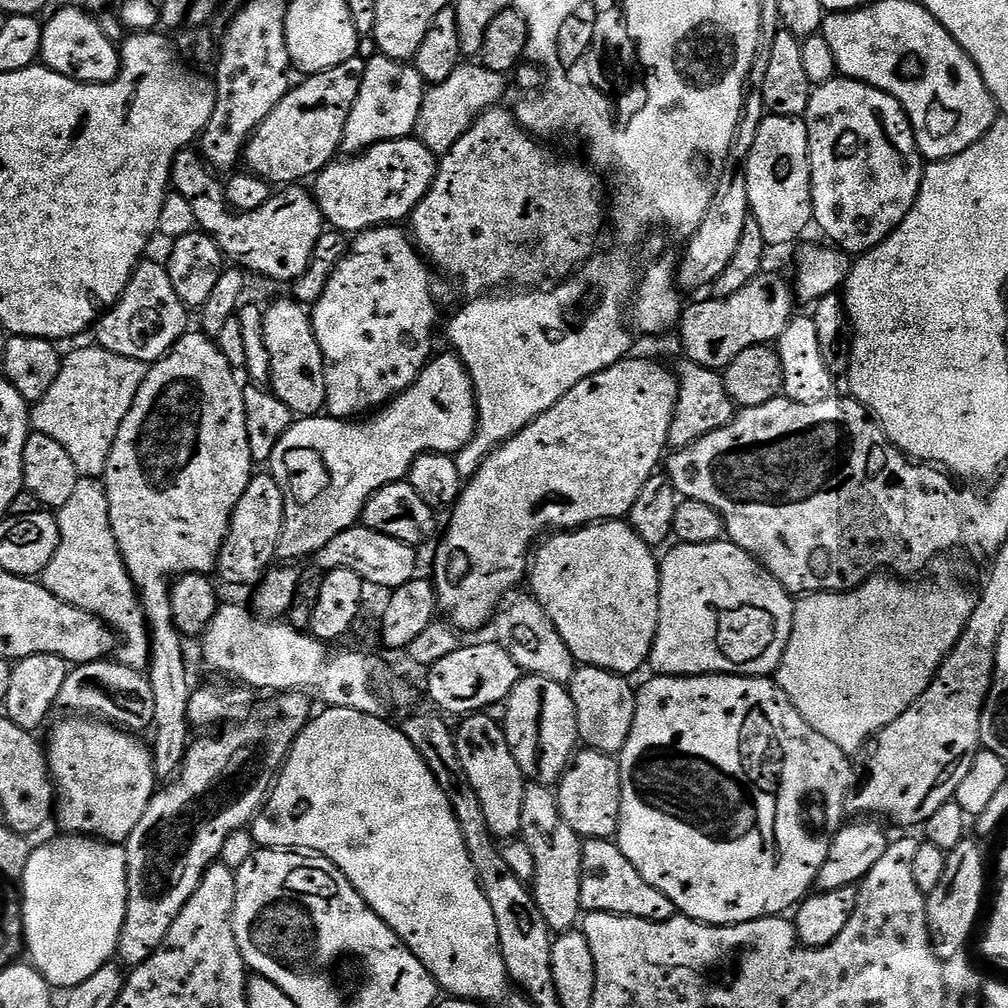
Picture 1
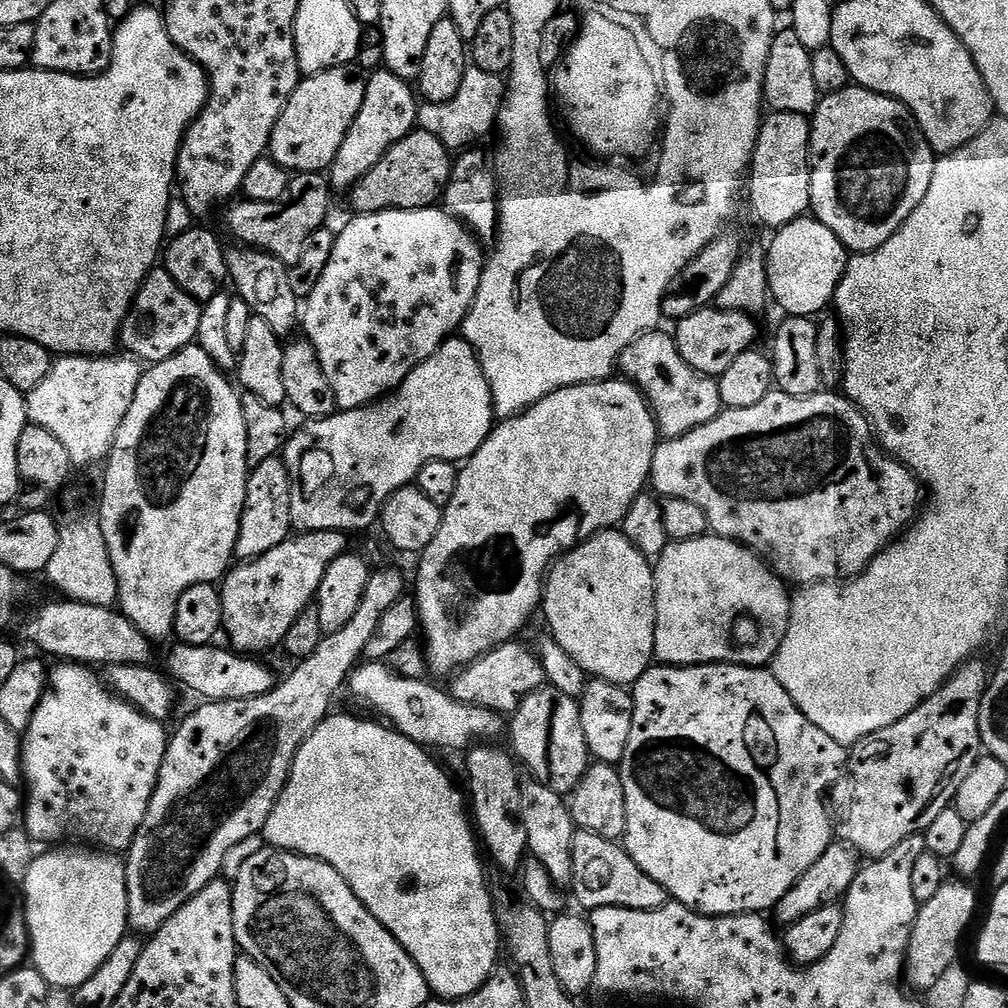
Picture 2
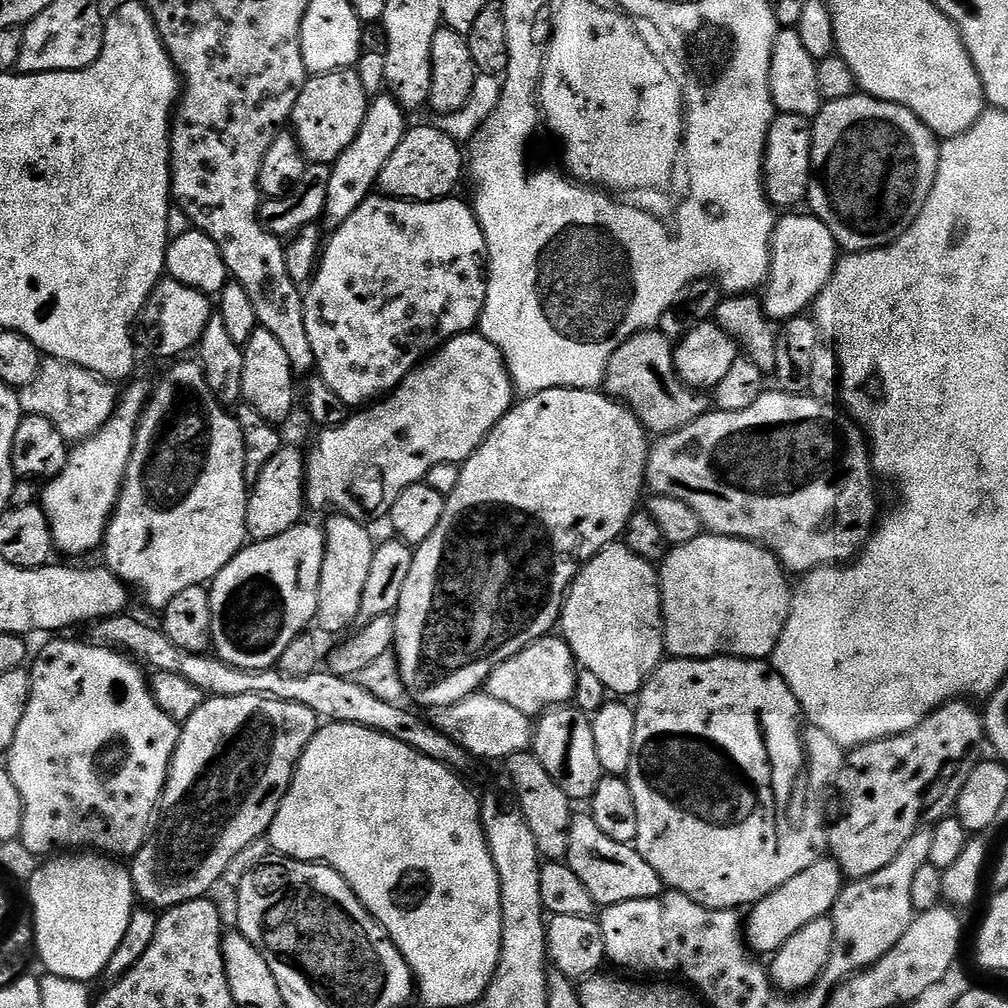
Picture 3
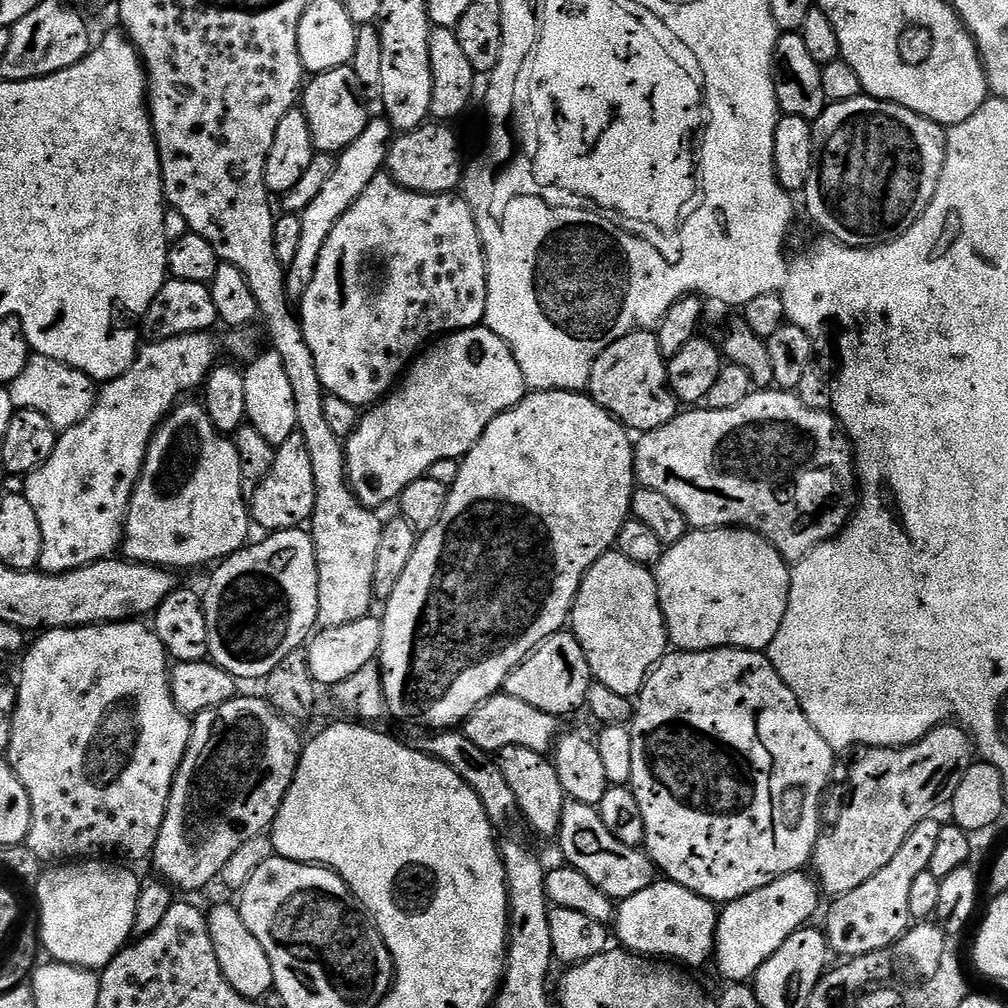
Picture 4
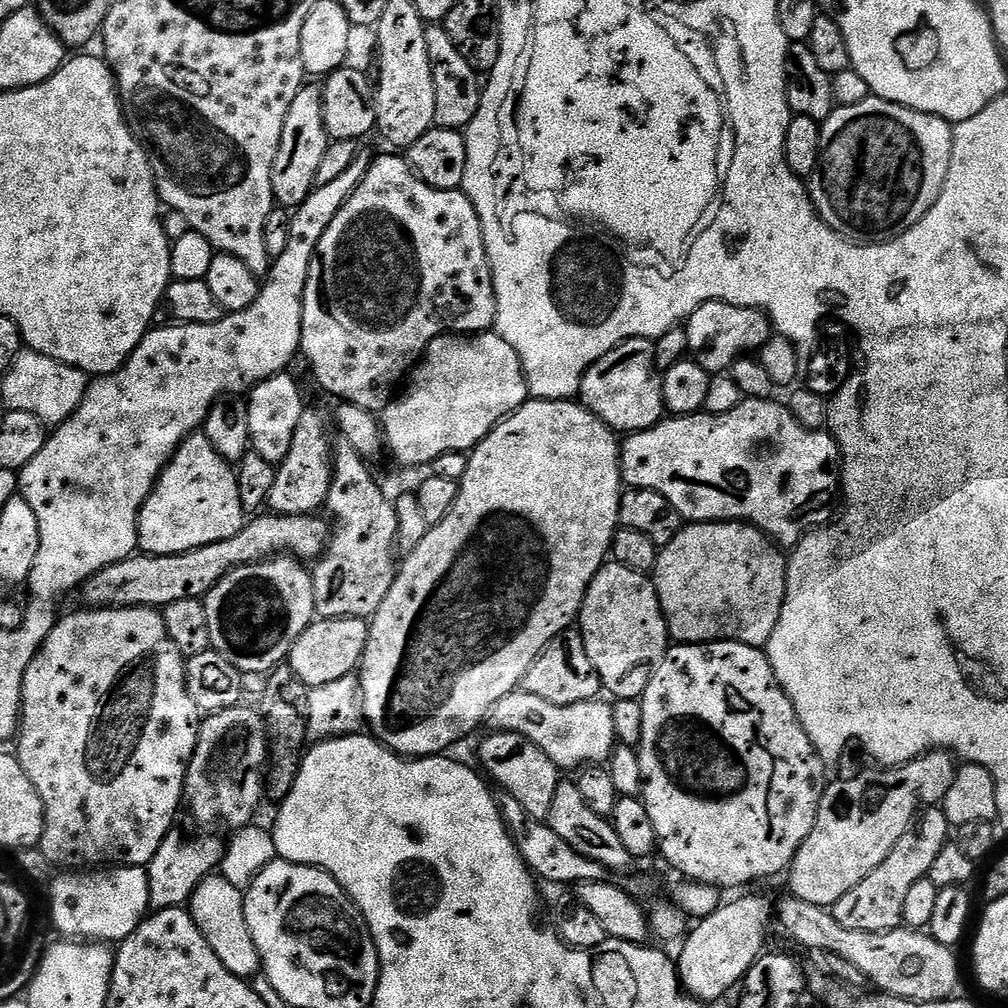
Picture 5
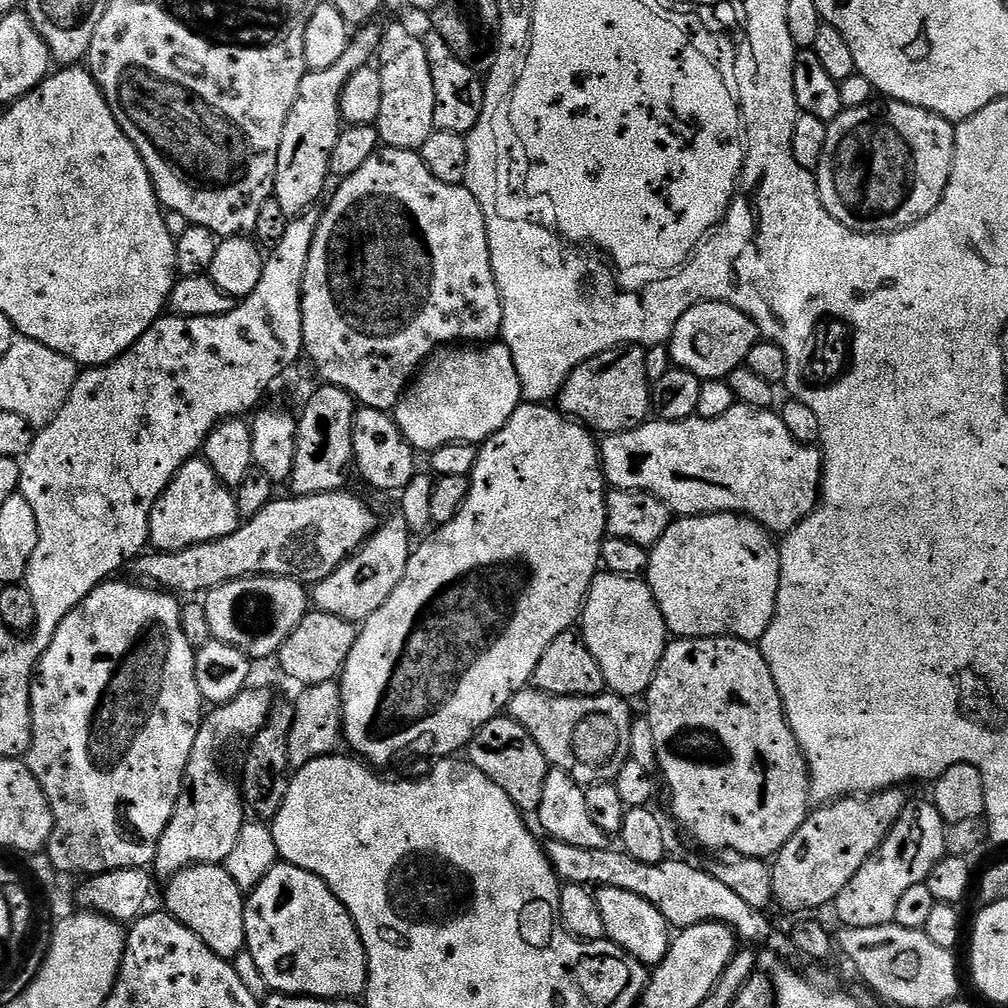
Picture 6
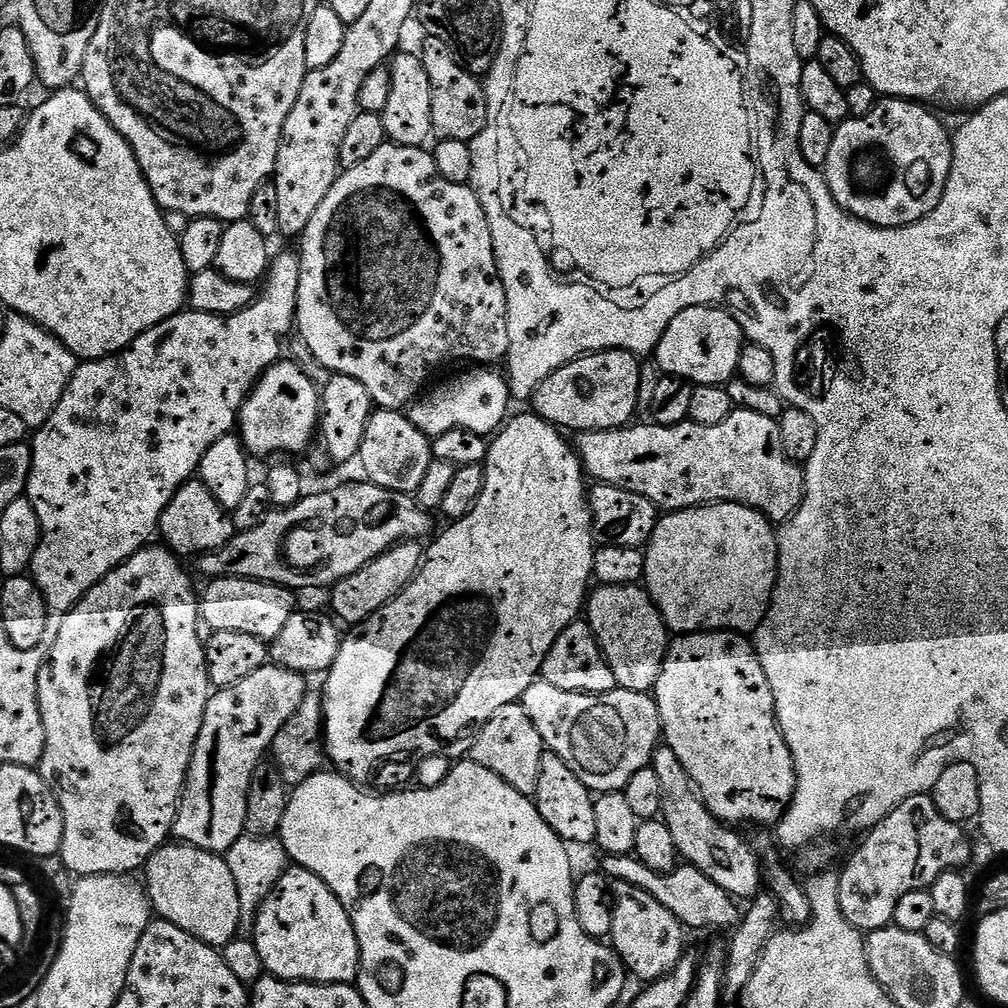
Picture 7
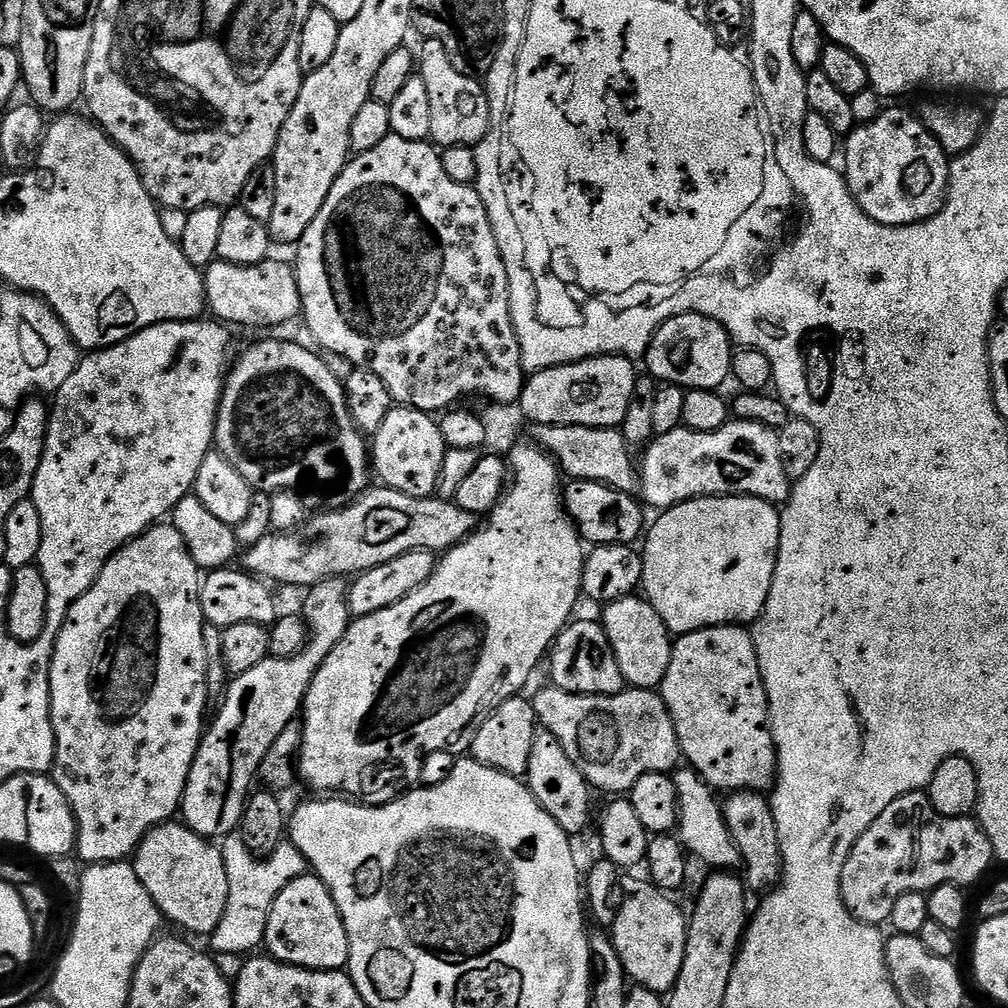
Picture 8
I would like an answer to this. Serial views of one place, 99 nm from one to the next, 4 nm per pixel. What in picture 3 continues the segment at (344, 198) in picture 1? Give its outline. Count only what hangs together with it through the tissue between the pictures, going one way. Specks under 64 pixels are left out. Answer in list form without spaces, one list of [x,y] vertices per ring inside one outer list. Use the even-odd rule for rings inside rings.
[[[424,124],[405,131],[398,150],[394,150],[386,166],[382,166],[378,188],[393,200],[413,200],[415,204],[447,200],[455,193],[452,191],[459,186],[460,175],[463,177],[465,172],[466,156],[461,145],[440,127]]]

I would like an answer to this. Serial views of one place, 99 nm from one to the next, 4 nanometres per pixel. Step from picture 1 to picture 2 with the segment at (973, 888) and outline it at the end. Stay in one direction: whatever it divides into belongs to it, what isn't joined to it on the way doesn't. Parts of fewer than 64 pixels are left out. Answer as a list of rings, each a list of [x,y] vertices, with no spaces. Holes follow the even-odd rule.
[[[960,878],[945,879],[942,890],[938,890],[938,894],[934,894],[934,898],[930,898],[930,902],[919,905],[916,920],[912,923],[908,956],[904,960],[904,976],[917,988],[917,990],[915,989],[917,993],[927,994],[934,986],[934,982],[938,982],[938,978],[942,978],[942,974],[946,974],[946,970],[950,970],[950,966],[957,963],[959,956],[956,955],[960,952],[960,943],[963,942],[964,935],[967,934],[968,927],[971,926],[972,919],[976,916],[976,892],[968,884],[971,883]]]

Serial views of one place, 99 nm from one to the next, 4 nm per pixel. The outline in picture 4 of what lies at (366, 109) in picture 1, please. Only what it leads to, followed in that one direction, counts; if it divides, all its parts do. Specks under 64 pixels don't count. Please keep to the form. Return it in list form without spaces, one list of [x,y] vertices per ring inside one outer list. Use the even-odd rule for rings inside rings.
[[[369,119],[366,130],[362,130],[362,134],[358,134],[358,138],[354,138],[354,142],[350,142],[350,146],[346,146],[344,151],[336,156],[334,174],[330,174],[326,186],[322,186],[318,198],[314,198],[314,202],[310,202],[310,206],[306,206],[303,212],[299,213],[302,242],[298,242],[298,255],[294,262],[286,268],[288,295],[293,298],[303,296],[310,286],[314,270],[318,266],[318,258],[322,254],[322,246],[326,246],[326,238],[330,238],[330,230],[334,230],[342,214],[346,214],[346,210],[350,210],[350,206],[354,206],[354,202],[362,198],[362,190],[366,190],[366,186],[370,186],[370,182],[374,182],[374,178],[385,171],[388,149],[392,147],[394,139],[394,129],[387,119],[379,119]]]

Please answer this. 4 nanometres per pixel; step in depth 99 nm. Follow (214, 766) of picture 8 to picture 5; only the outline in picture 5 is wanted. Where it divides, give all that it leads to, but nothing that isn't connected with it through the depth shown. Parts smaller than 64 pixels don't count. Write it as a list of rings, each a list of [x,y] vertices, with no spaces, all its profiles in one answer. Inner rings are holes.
[[[179,830],[168,833],[168,837],[158,846],[158,854],[147,864],[150,882],[150,905],[155,911],[167,908],[182,908],[191,901],[194,890],[208,876],[221,867],[225,852],[225,841],[204,836],[201,840],[187,840]]]

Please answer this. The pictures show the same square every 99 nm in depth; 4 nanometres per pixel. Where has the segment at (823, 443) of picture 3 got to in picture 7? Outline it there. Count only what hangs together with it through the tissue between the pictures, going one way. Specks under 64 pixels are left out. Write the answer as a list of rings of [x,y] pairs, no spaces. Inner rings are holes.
[[[741,408],[733,410],[730,418],[718,426],[685,422],[667,428],[655,422],[647,423],[636,422],[623,428],[579,433],[574,447],[585,473],[601,484],[613,484],[622,490],[642,494],[642,498],[650,498],[657,509],[668,512],[682,512],[685,508],[706,504],[744,504],[773,522],[787,522],[800,509],[805,493],[804,470],[786,454],[777,421]]]

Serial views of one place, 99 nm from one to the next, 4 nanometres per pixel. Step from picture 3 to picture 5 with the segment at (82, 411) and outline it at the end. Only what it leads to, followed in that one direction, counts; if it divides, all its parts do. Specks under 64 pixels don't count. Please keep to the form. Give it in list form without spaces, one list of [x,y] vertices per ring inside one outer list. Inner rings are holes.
[[[21,350],[2,378],[3,407],[10,412],[26,410],[26,414],[38,414],[43,424],[55,426],[66,422],[74,414],[74,410],[78,410],[89,383],[89,377],[81,368],[63,364],[41,352]]]

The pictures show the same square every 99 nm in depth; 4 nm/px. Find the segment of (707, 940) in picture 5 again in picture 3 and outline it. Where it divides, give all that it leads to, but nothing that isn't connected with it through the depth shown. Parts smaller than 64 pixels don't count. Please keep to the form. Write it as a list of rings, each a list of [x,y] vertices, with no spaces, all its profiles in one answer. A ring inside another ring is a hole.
[[[821,858],[814,862],[802,874],[790,878],[786,886],[766,894],[758,903],[751,905],[746,916],[746,944],[753,953],[768,952],[775,954],[806,922],[814,922],[814,918],[822,918],[831,913],[832,907],[836,904],[836,899],[840,889],[844,887],[846,877],[831,858]]]

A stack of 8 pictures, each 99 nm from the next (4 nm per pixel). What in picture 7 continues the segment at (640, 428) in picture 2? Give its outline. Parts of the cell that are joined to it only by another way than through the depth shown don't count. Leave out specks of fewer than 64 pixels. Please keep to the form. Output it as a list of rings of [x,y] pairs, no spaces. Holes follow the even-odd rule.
[[[535,414],[515,416],[499,429],[498,435],[489,443],[480,501],[462,519],[449,523],[449,528],[432,545],[427,545],[420,572],[400,595],[382,606],[382,610],[375,612],[369,620],[355,625],[349,631],[352,633],[341,639],[338,658],[334,658],[334,666],[326,673],[328,681],[322,687],[324,750],[331,767],[357,786],[367,786],[372,790],[400,790],[413,783],[412,775],[423,760],[439,752],[460,752],[463,748],[465,751],[475,740],[481,724],[490,722],[502,706],[510,706],[523,697],[524,691],[540,676],[542,662],[546,654],[550,654],[550,646],[554,646],[558,634],[573,624],[585,607],[590,595],[588,583],[591,585],[594,580],[592,567],[598,545],[592,534],[592,507],[588,504],[590,488],[587,483],[584,485],[584,466],[576,455],[575,447],[564,441],[565,433],[556,425]]]

